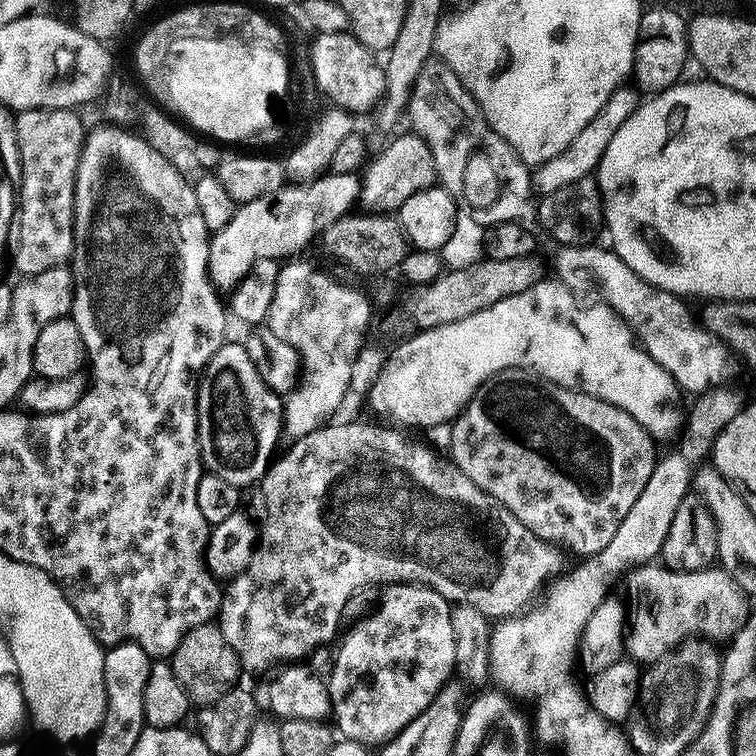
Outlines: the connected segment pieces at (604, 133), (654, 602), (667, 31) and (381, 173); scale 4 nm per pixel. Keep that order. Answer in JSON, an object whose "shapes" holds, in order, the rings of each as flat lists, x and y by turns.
{"shapes":[[[621,86,618,90,614,90,614,94,610,94,606,106,602,106,602,110,598,114,594,114,594,118,590,118,590,122,586,126,582,126,578,138,574,138,574,142,570,142,570,146,566,146,566,150,562,154,550,158,545,164,535,165,535,191,540,194,560,194,571,189,568,188,571,184,576,184,579,180,586,179,587,176,589,179,600,164,602,154,606,154,606,146,610,146,610,138,614,138,614,134,618,134,622,122,626,122,626,118,630,118,630,114,634,114,634,110,640,103,642,103,642,96,635,87]],[[653,562,631,569,627,573,627,580,626,616,630,621,630,627,624,637,624,647,627,655,641,666,655,664,663,656,667,656,673,648,693,638,703,638,708,642,716,642,712,640,731,641,736,631,748,621,749,597,745,596,739,586,729,578,727,572,719,567,703,568,697,572,676,572,672,568,666,568]],[[645,7,640,13,638,38,632,63,631,79,635,87,644,94,664,92,685,75,683,72,687,64,690,64,690,53,686,16,675,12,672,8]],[[406,130,401,136,396,136,384,150,377,156,376,161,369,163,363,171,360,182,359,207,368,214,392,214,406,202,406,198,418,194,418,190,426,190,437,183,434,156,431,153,430,146,419,136,416,131]]]}

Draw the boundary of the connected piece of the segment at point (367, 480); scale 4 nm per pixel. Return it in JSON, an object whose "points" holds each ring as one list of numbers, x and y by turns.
{"points":[[326,423,318,430,306,434,301,440,291,441,287,445,288,449,284,453,281,451,273,459,268,471,259,481,258,489,260,488,260,496,264,499,264,517,259,517,258,520,258,543,256,549,252,551,246,570,242,570,242,574,234,577,223,589,218,613,218,626,222,630,222,638,226,638,234,654,238,654,241,669,245,673,264,671,267,673,277,666,303,661,311,657,314,649,331,645,341,631,340,615,343,614,344,607,351,602,355,592,360,592,371,584,380,584,379,586,421,584,442,594,442,598,446,598,453,605,474,606,474,610,482,610,482,614,489,618,507,618,525,611,533,603,537,593,549,581,561,575,565,567,563,560,565,557,561,549,547,544,545,540,540,540,533,532,526,530,526,526,522,526,522,522,518,522,518,518,514,518,510,510,506,510,481,488,474,486,470,478,453,474,451,471,444,472,443,466,430,449,422,444,408,444,398,433,401,431,392,426,378,428,372,424,336,423]]}

